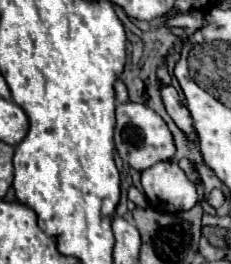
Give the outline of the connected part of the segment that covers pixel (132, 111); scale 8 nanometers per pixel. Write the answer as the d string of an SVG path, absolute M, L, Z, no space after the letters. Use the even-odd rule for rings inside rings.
M124 102L116 106L116 130L114 130L114 146L122 162L132 166L134 170L142 172L156 162L172 160L176 154L172 132L168 130L166 122L148 106L138 102Z

